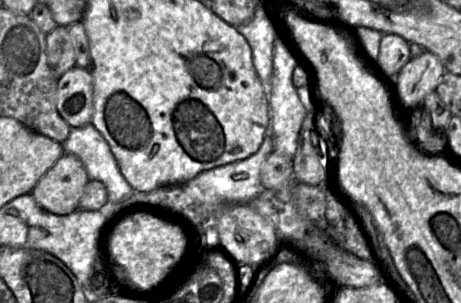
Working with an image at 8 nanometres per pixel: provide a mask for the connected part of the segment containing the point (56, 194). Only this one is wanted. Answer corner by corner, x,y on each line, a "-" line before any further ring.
64,153
32,190
35,201
46,211
68,215
79,208
89,176
81,160

